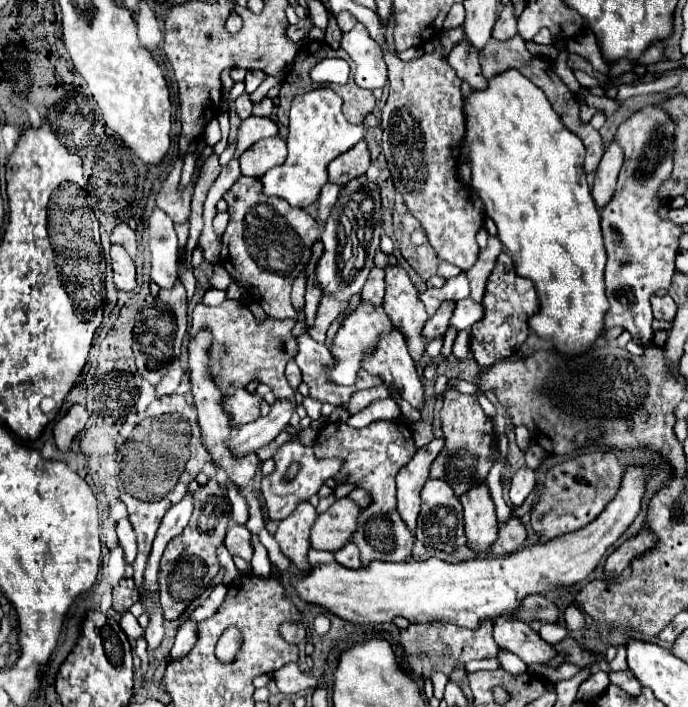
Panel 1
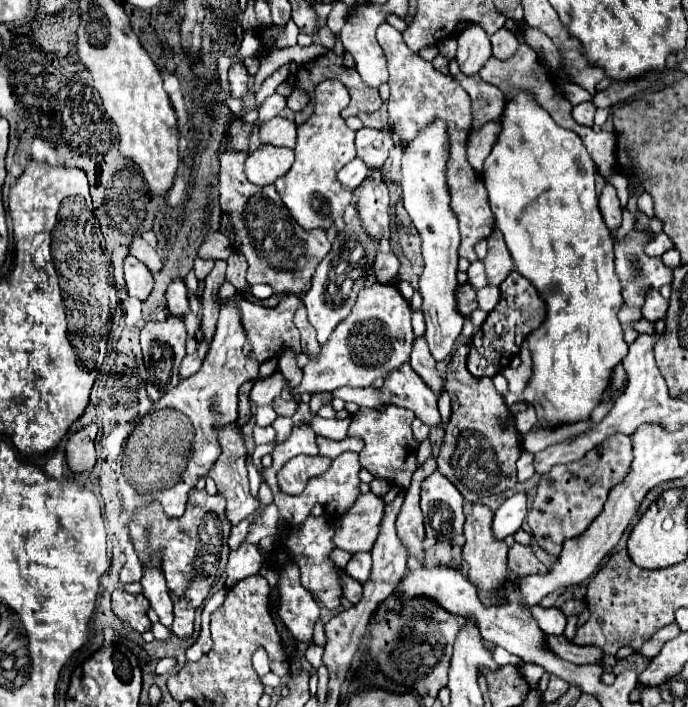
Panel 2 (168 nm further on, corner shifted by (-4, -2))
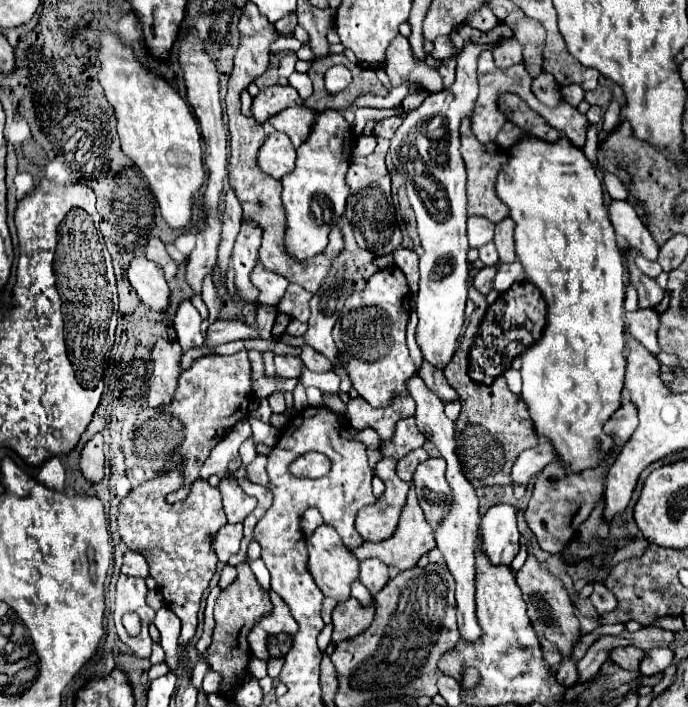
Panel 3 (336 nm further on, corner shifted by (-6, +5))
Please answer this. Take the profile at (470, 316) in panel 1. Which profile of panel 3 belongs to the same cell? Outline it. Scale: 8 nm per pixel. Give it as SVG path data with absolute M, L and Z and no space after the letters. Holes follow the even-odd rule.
M512 262L508 266L498 266L498 272L494 276L494 290L496 292L506 292L514 282L524 280L524 270L520 262Z

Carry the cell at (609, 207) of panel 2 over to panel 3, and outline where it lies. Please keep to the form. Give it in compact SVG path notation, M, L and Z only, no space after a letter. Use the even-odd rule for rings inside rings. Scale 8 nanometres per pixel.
M612 200L608 206L608 214L610 214L610 222L612 222L616 234L624 236L626 242L636 252L644 254L644 258L656 260L660 246L656 244L656 240L652 238L648 228L642 224L642 220L638 218L638 214L630 202Z

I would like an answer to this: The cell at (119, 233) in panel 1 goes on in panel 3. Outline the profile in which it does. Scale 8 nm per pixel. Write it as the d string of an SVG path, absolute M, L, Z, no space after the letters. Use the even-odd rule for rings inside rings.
M150 238L150 240L148 240L144 254L146 254L146 258L150 258L152 262L156 262L156 264L162 266L162 270L164 270L164 274L166 274L166 280L174 278L174 274L176 274L176 264L174 264L174 260L166 254L164 244L162 244L158 238Z

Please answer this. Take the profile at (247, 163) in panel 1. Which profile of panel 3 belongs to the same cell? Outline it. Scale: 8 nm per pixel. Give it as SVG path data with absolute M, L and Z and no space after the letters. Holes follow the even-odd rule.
M272 132L270 136L266 136L262 148L258 150L258 168L276 180L294 170L294 160L296 150L290 138L280 132Z

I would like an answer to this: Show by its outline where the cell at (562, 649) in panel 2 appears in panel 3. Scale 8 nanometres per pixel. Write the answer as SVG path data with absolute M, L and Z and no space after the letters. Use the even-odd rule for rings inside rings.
M614 648L610 652L610 660L622 666L624 670L638 670L638 664L642 658L644 658L644 652L636 648Z

